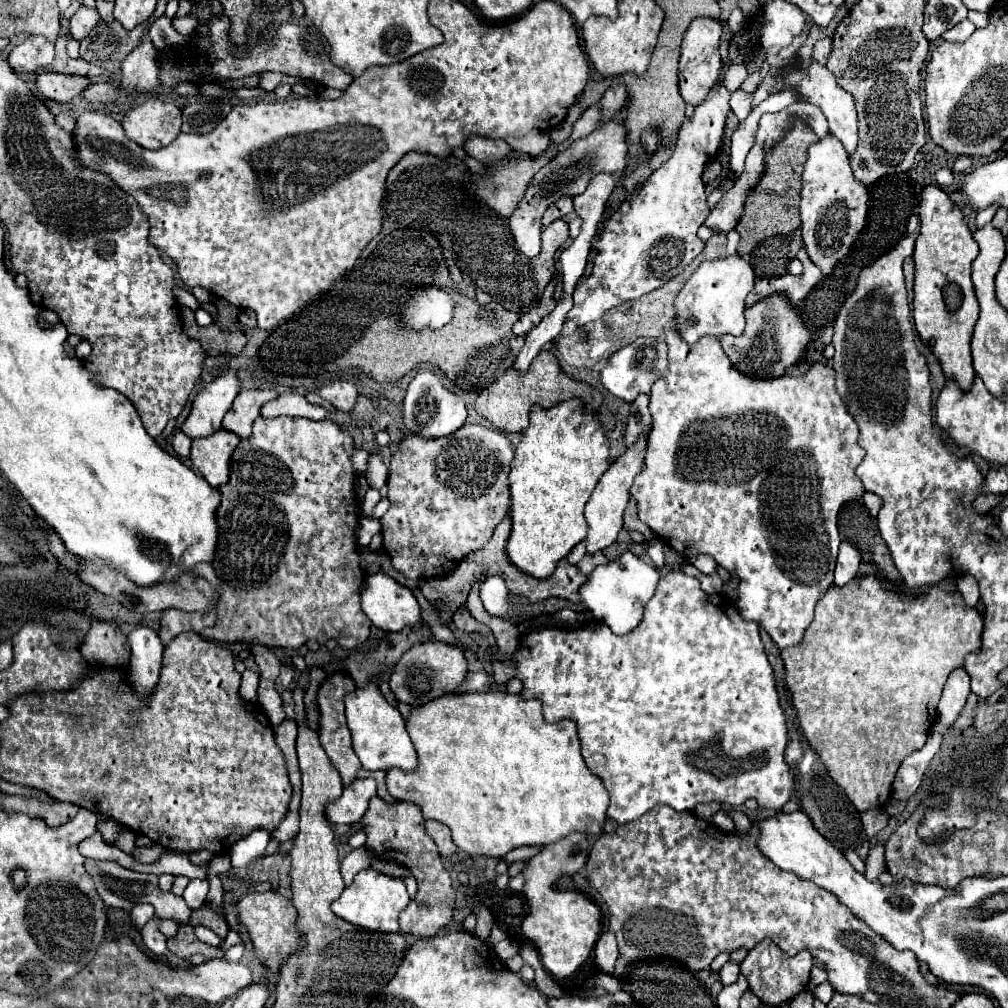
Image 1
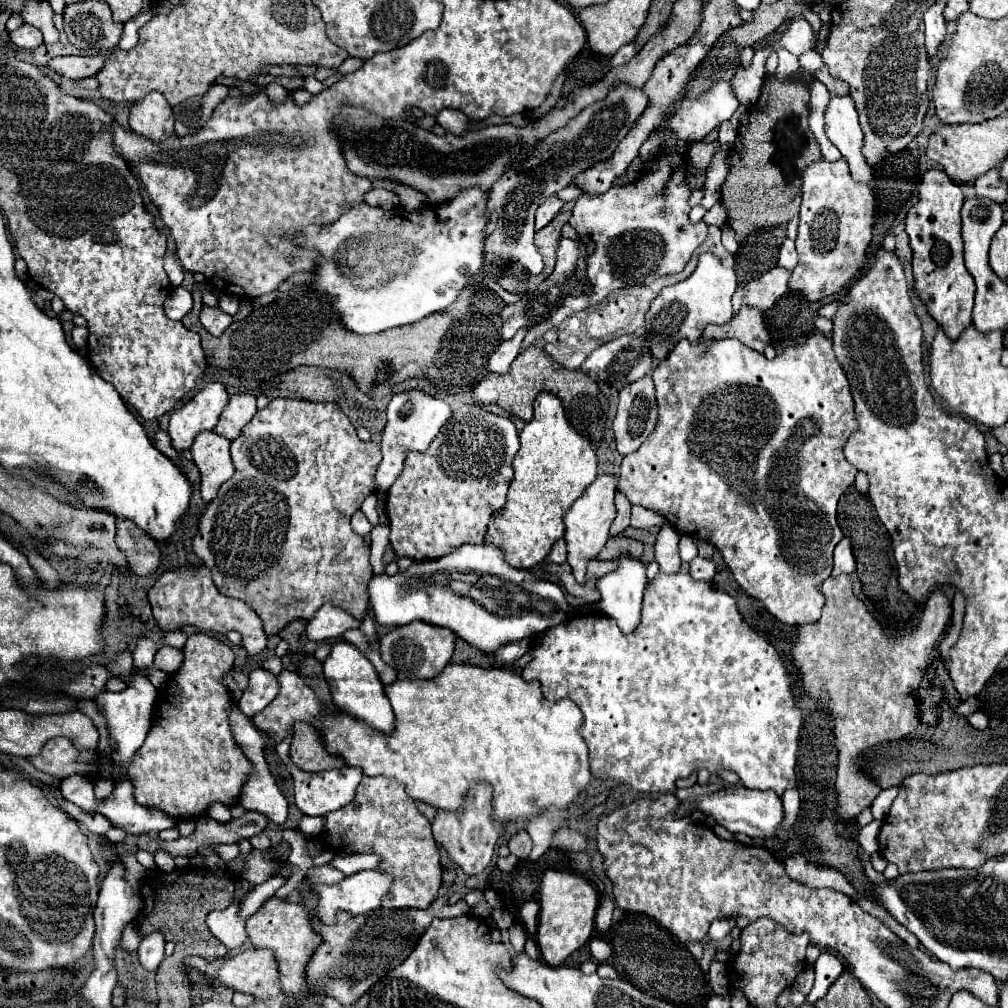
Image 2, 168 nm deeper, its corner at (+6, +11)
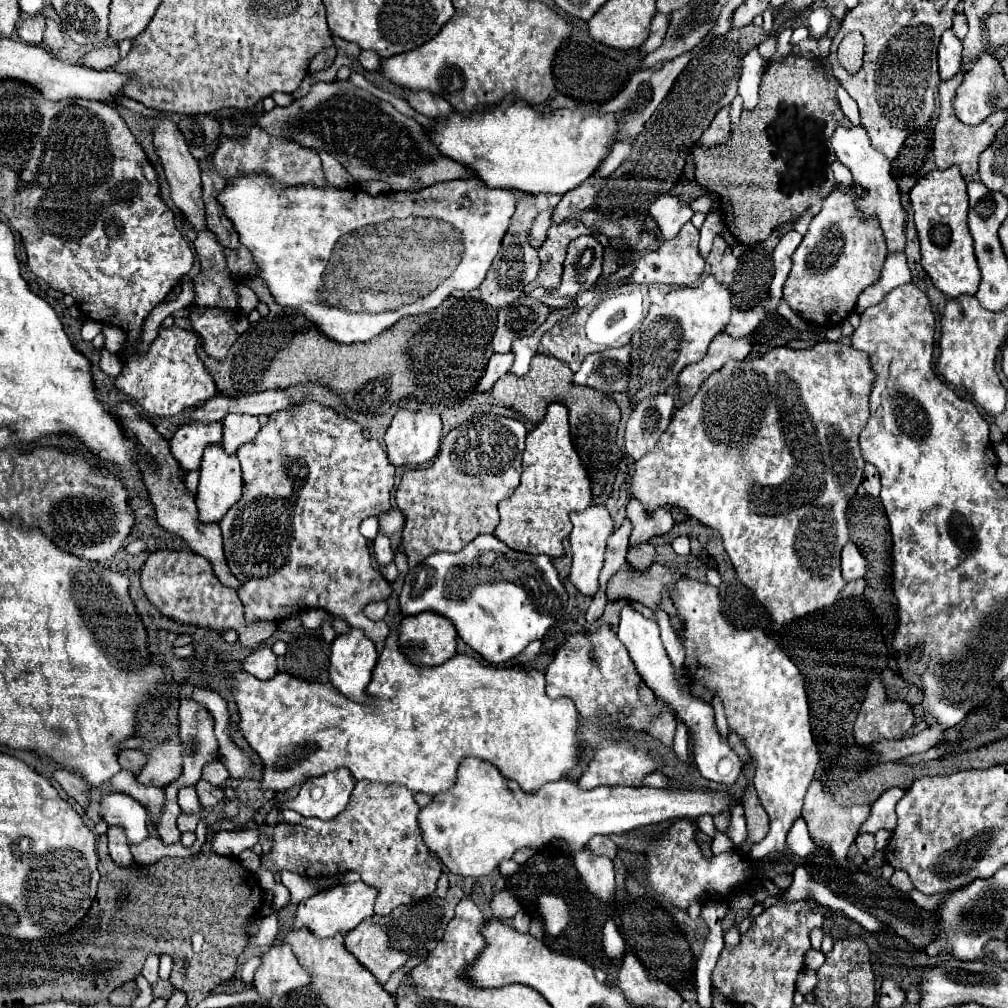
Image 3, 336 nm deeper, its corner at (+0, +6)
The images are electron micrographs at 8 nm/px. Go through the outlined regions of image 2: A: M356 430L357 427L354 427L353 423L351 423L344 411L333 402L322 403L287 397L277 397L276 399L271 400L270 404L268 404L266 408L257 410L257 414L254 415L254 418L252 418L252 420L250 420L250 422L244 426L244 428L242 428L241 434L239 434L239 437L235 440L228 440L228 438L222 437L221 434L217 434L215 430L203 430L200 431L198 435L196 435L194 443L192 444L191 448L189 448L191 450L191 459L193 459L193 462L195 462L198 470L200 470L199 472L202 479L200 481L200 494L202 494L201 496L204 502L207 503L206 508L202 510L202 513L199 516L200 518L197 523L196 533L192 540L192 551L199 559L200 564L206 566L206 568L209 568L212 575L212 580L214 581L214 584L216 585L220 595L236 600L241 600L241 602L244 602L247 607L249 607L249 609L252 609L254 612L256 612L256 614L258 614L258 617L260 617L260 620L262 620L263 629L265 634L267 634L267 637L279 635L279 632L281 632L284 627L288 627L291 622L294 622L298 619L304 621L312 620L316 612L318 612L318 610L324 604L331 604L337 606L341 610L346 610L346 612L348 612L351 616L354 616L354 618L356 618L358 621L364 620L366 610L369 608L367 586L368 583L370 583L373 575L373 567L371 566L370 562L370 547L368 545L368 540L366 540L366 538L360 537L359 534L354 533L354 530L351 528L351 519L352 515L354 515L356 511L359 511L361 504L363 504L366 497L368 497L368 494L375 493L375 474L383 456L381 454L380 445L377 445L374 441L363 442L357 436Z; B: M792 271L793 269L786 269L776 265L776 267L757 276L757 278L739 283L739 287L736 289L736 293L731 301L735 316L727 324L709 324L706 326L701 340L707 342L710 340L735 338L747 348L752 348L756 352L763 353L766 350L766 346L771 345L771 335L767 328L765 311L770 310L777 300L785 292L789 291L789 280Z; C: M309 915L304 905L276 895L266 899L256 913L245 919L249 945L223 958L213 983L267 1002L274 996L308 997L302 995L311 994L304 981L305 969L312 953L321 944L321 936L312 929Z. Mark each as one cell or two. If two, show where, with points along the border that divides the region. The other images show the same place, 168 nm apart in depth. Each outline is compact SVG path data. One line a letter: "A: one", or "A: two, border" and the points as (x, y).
A: two, border (231, 441), (229, 454), (234, 467), (233, 473), (219, 486), (215, 495), (207, 503)
B: two, border (764, 311), (752, 305), (744, 305), (735, 313)
C: two, border (249, 945), (257, 948), (267, 948), (273, 954), (277, 967), (277, 980), (282, 995)

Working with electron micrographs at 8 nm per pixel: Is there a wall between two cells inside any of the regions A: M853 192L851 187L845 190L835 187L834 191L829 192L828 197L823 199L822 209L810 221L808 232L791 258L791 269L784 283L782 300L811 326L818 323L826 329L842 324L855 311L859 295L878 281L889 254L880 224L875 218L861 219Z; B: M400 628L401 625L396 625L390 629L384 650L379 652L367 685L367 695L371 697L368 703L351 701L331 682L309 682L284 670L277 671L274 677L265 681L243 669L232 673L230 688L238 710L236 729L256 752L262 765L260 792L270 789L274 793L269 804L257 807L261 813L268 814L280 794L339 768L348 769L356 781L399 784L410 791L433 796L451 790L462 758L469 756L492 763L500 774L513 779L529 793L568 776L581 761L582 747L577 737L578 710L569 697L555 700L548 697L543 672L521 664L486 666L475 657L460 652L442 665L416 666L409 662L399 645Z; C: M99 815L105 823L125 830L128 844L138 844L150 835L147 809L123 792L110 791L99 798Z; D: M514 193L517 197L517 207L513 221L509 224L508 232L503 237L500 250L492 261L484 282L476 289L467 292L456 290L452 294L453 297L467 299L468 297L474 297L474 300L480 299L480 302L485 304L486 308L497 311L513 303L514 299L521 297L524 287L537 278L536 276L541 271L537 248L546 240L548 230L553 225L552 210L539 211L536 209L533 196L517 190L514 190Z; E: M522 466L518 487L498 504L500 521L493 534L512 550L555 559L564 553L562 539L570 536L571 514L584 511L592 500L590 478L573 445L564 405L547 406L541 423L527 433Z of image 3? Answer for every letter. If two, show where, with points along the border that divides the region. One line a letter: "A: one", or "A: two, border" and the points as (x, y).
A: one
B: one
C: one
D: two, border (539, 211), (533, 218), (526, 235), (528, 242), (536, 248)
E: one

